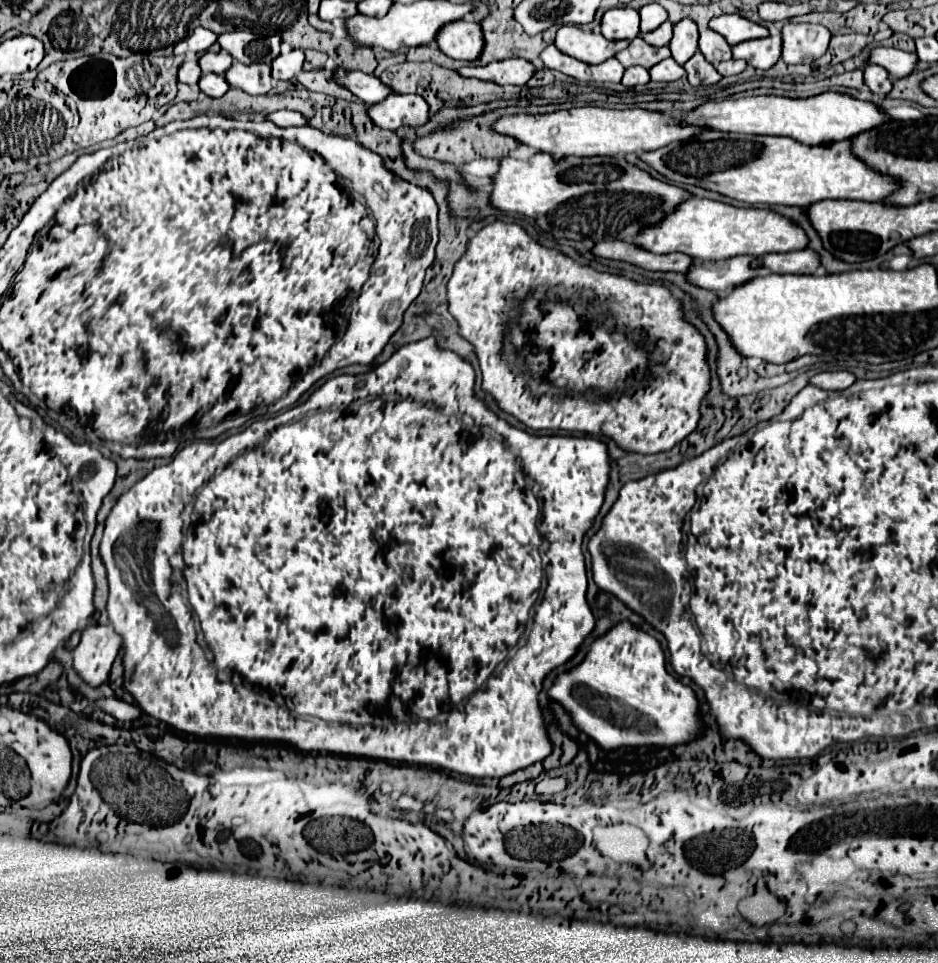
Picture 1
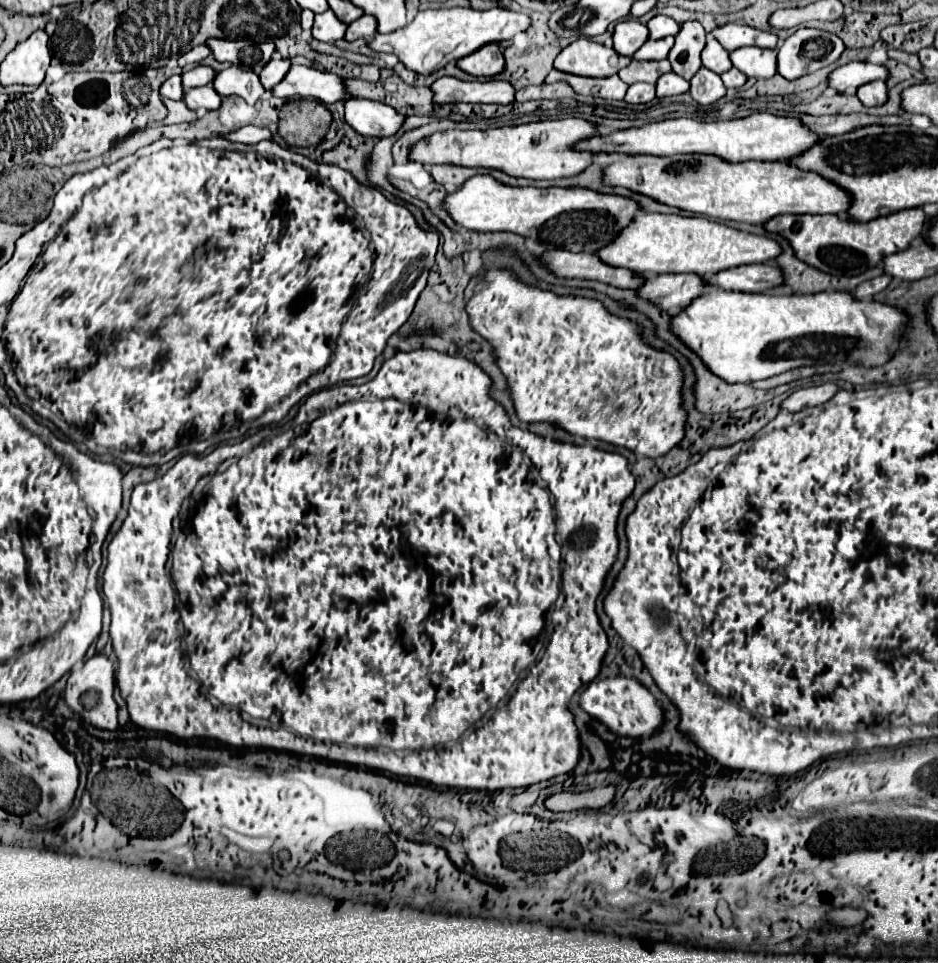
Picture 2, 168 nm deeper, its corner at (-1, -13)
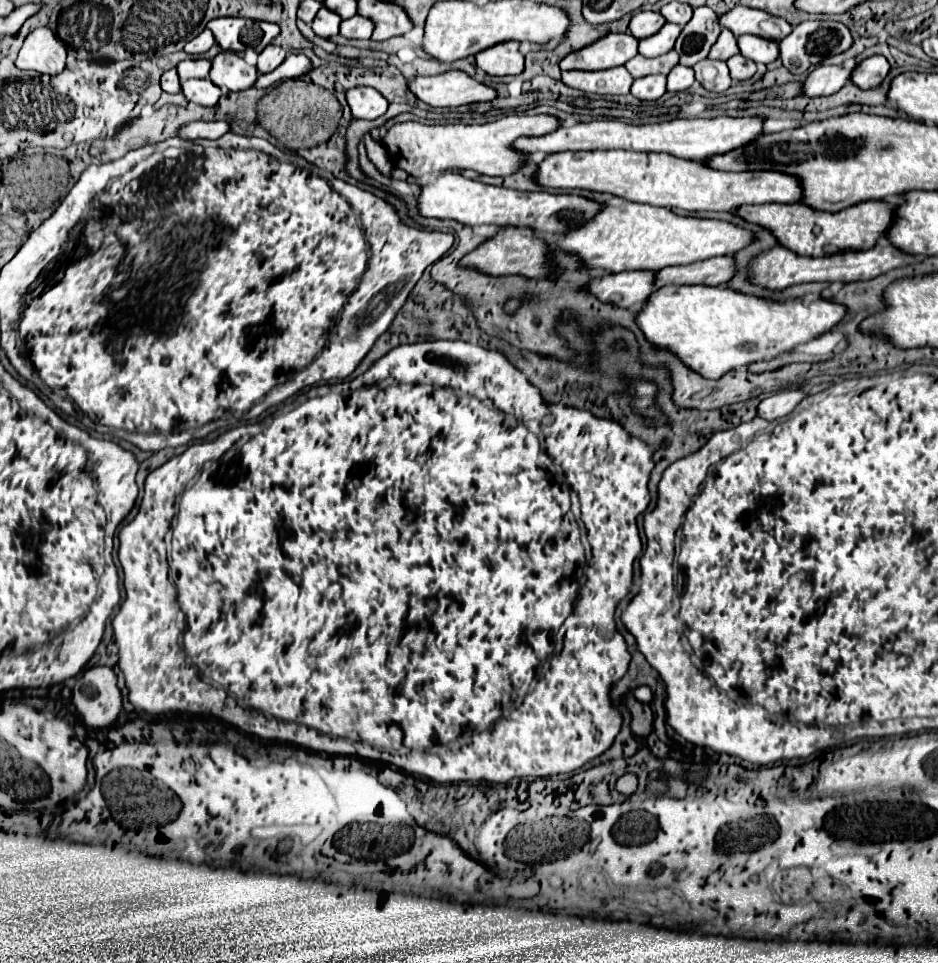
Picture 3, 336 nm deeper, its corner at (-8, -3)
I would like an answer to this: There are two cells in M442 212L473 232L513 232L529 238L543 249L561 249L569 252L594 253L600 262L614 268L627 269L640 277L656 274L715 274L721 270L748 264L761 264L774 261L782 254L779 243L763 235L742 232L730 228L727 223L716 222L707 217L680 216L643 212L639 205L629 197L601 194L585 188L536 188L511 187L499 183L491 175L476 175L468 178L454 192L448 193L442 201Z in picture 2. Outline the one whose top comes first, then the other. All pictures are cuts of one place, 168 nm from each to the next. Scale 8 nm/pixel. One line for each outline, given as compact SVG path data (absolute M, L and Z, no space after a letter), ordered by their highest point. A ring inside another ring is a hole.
M476 175L468 178L454 192L448 193L442 201L442 212L462 226L466 231L473 232L513 232L523 238L529 238L543 249L561 249L569 252L595 253L605 245L609 245L625 226L629 225L636 214L642 210L629 197L601 194L585 188L536 188L511 187L499 183L491 175Z
M641 211L609 245L596 250L600 262L627 269L640 277L656 274L715 274L748 264L774 261L782 254L779 243L763 235L730 228L707 217L657 214Z

